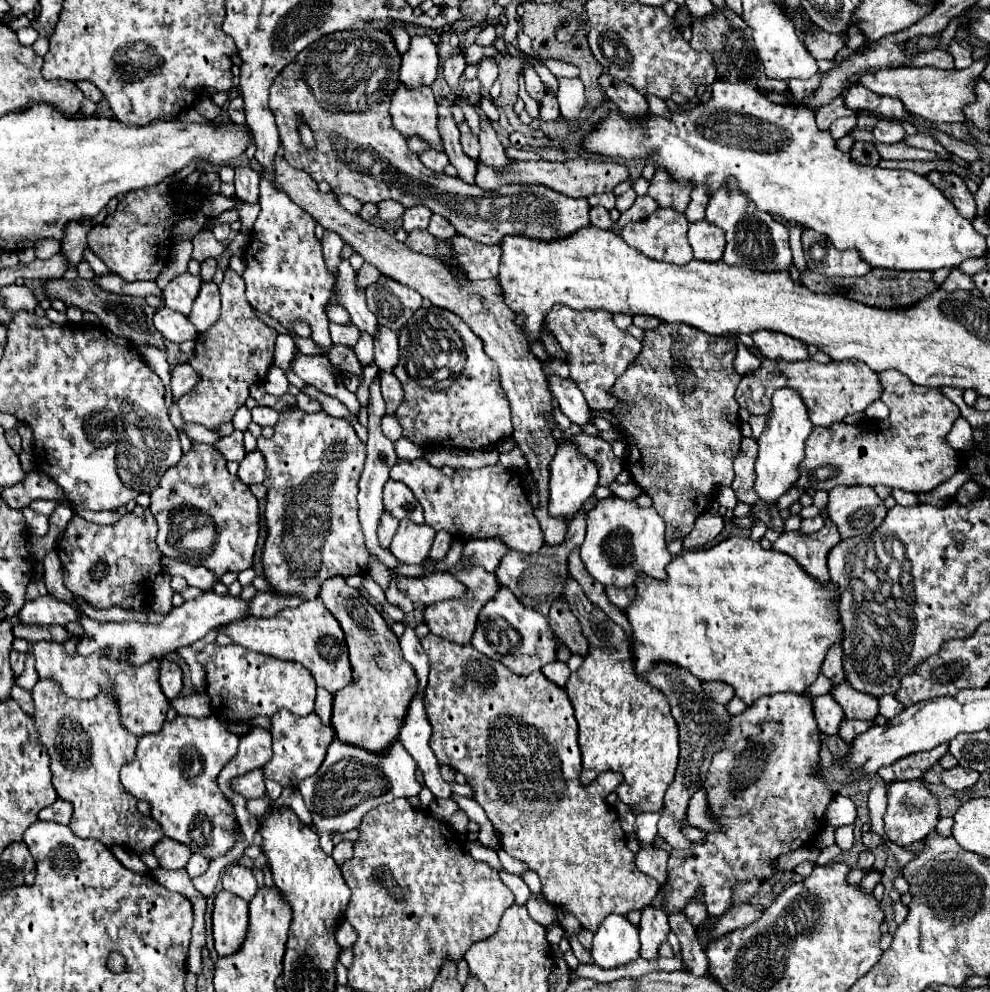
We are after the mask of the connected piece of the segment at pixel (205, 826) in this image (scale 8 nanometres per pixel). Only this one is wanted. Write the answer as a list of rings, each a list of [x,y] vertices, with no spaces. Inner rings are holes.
[[[177,716],[175,720],[167,720],[157,734],[147,734],[139,738],[135,758],[121,768],[121,784],[123,788],[139,800],[151,804],[151,816],[161,824],[163,832],[187,844],[193,852],[207,856],[209,860],[223,856],[235,844],[233,828],[235,828],[235,812],[233,806],[227,802],[219,786],[215,784],[215,776],[223,770],[223,766],[235,756],[239,744],[239,736],[229,732],[227,724],[217,716],[207,718],[187,718]]]

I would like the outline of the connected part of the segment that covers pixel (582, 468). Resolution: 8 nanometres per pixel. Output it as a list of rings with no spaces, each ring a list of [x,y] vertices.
[[[559,440],[557,442],[557,454],[551,462],[551,480],[549,480],[549,514],[551,516],[563,516],[563,518],[573,518],[573,514],[583,506],[583,502],[595,492],[597,488],[597,468],[593,460],[583,456],[573,442]]]

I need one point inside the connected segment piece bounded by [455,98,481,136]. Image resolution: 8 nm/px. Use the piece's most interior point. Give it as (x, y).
(471, 116)

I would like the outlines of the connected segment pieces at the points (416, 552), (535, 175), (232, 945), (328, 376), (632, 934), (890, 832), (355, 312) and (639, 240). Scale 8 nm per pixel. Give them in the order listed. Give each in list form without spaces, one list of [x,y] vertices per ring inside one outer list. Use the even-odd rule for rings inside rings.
[[[401,520],[399,528],[391,540],[391,552],[403,564],[423,564],[429,556],[431,544],[435,540],[435,530],[427,524],[411,524],[411,520]]]
[[[575,158],[575,160],[567,160],[567,162],[513,162],[507,166],[507,170],[503,170],[503,174],[497,174],[493,168],[479,164],[477,170],[477,184],[485,190],[497,190],[505,184],[515,184],[515,182],[523,182],[523,184],[547,184],[549,188],[565,194],[565,196],[573,196],[573,198],[587,198],[591,194],[601,194],[601,192],[611,192],[619,182],[627,180],[629,170],[623,162],[617,160],[585,160],[585,158]]]
[[[221,890],[213,908],[213,938],[219,956],[233,954],[247,936],[247,902],[227,890]]]
[[[297,354],[293,360],[293,372],[319,392],[341,400],[351,414],[357,414],[359,402],[353,392],[347,392],[341,372],[327,360],[327,356],[305,356]]]
[[[619,914],[607,916],[595,932],[591,956],[601,968],[617,968],[639,958],[639,932]]]
[[[897,780],[887,786],[887,812],[883,816],[887,840],[897,846],[911,846],[925,840],[939,822],[939,798],[923,784],[923,780]]]
[[[343,260],[339,264],[339,278],[335,284],[335,302],[351,314],[351,320],[359,330],[365,330],[373,336],[377,332],[377,320],[375,314],[369,312],[365,302],[365,290],[357,286],[355,276],[357,272],[351,268],[351,264]]]
[[[657,208],[653,214],[649,214],[645,220],[639,222],[629,222],[625,228],[621,228],[621,238],[643,252],[645,256],[661,262],[671,262],[671,264],[687,264],[693,260],[693,250],[687,242],[687,218],[681,212],[675,212],[675,208]]]

